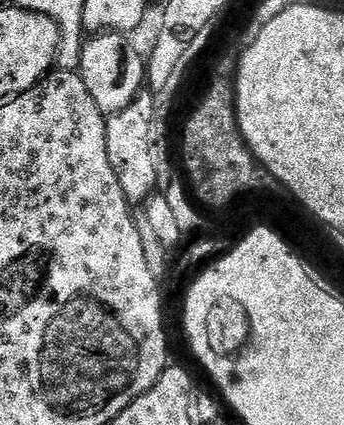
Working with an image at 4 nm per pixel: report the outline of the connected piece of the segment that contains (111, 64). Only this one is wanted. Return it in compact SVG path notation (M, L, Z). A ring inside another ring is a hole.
M97 32L81 48L81 79L83 84L87 84L87 92L91 92L95 104L99 104L106 116L118 114L120 110L127 108L127 104L131 104L131 100L142 93L147 82L146 59L127 39L125 34Z

